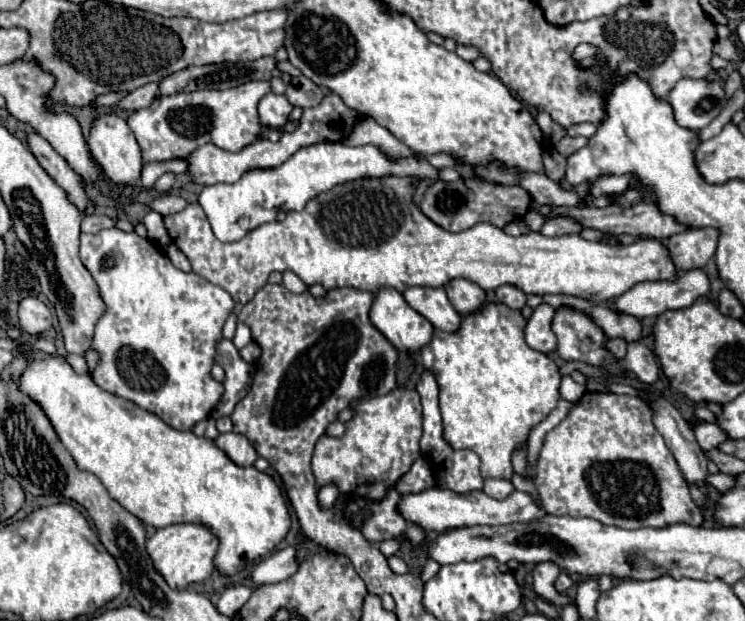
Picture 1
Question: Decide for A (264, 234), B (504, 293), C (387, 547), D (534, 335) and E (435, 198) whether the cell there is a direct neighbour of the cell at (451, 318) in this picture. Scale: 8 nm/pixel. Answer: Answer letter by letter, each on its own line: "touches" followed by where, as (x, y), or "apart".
A: touches (422, 285)
B: apart
C: apart
D: apart
E: apart

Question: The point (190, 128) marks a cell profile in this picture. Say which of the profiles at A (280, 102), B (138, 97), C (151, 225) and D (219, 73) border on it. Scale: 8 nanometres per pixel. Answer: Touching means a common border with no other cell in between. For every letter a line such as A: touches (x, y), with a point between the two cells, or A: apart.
A: touches (257, 110)
B: touches (144, 107)
C: apart
D: touches (213, 89)

